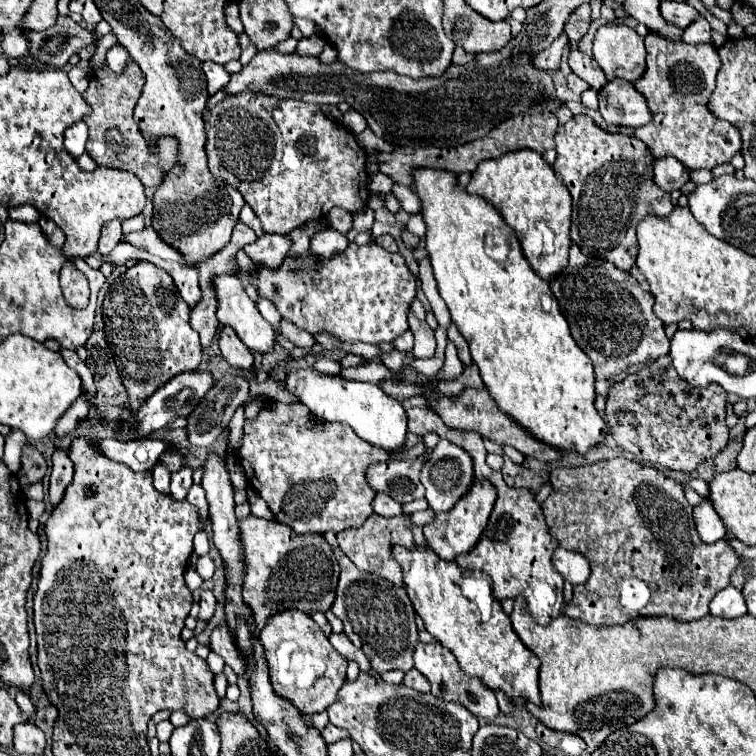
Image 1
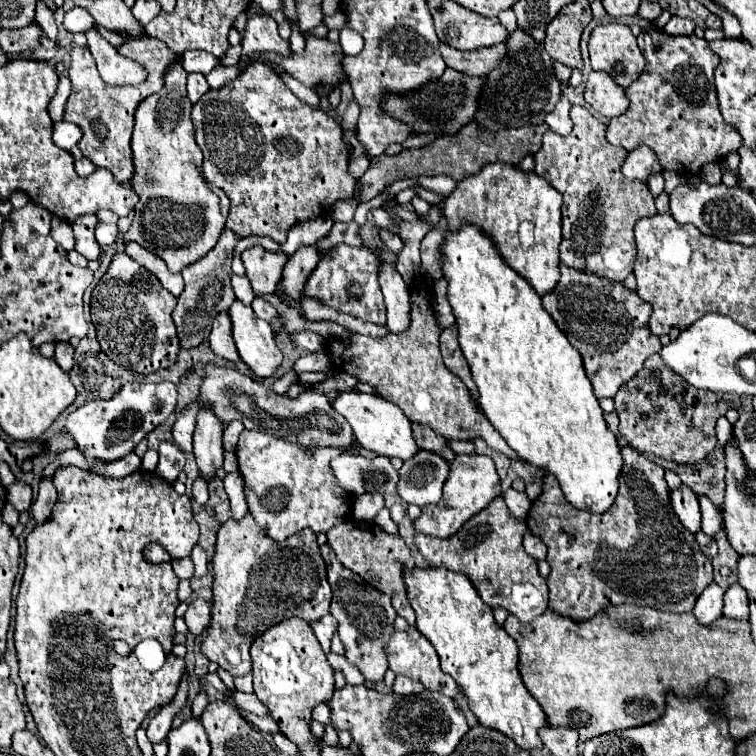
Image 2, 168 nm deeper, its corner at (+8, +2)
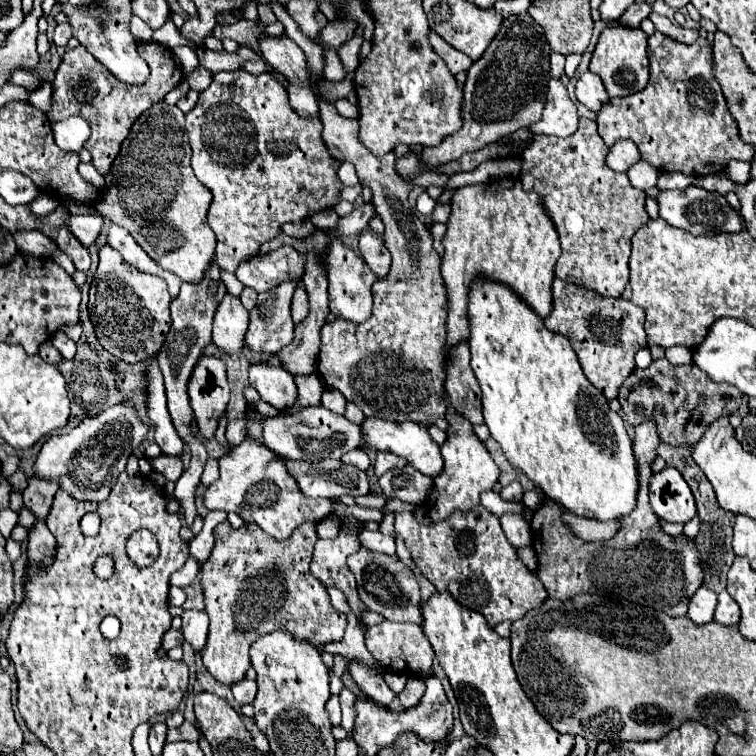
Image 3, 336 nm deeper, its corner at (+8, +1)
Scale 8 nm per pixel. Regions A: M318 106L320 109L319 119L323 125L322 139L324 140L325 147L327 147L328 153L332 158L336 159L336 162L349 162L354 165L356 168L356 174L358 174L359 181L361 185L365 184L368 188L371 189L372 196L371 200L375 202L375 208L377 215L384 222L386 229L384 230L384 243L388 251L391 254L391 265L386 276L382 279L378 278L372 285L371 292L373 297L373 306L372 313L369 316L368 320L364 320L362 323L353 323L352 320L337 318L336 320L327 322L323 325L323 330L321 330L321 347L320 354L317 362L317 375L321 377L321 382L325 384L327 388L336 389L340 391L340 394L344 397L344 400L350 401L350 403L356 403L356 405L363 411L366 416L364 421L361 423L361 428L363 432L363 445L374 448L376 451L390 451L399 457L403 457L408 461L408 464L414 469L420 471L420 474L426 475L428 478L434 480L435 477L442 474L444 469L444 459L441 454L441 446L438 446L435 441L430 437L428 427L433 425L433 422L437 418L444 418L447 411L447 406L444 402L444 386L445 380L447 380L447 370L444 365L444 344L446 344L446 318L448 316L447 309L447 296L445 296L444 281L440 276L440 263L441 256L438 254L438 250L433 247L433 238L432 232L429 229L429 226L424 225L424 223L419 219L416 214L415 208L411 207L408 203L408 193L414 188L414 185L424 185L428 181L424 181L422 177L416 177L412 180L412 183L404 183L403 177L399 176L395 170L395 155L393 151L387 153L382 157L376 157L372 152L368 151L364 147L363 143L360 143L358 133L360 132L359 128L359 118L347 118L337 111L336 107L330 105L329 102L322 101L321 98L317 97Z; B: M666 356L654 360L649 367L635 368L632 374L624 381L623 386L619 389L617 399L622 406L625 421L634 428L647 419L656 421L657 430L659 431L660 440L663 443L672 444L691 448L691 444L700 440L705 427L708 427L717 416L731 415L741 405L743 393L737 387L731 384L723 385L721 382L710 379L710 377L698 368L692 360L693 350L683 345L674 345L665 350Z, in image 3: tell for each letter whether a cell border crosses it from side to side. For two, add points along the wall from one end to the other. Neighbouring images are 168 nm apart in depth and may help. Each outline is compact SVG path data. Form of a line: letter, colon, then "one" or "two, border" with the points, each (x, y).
A: two, border (366, 418), (382, 418), (388, 421), (413, 420), (427, 428)
B: two, border (664, 357), (674, 365), (693, 362)

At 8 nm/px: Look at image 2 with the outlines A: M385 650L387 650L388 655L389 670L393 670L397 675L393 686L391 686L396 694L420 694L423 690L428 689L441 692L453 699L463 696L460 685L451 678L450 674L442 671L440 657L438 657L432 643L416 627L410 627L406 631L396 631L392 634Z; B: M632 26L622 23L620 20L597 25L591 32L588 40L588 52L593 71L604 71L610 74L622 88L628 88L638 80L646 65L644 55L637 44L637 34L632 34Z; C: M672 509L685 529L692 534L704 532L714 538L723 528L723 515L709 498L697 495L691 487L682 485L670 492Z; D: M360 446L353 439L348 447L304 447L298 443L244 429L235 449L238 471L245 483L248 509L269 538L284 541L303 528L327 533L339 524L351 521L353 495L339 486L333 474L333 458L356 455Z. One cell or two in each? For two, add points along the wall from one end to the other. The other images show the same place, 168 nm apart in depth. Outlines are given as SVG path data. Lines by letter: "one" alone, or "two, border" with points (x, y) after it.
A: two, border (397, 675), (401, 673), (412, 677), (418, 680), (425, 688)
B: one
C: two, border (699, 495), (700, 512), (701, 529)
D: one

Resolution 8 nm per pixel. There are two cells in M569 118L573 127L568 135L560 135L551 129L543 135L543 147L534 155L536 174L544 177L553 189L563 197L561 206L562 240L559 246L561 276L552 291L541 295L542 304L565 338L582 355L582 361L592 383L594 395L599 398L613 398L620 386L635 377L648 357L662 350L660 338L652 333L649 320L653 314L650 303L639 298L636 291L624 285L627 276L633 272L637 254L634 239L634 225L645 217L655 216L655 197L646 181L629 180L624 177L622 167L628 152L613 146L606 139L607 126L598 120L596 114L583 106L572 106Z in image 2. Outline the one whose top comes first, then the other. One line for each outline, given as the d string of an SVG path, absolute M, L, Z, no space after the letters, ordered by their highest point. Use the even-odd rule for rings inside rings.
M572 106L569 118L573 127L568 135L560 135L551 129L543 135L543 147L534 155L536 174L544 177L553 189L563 197L561 206L562 240L559 246L560 261L567 266L593 272L596 275L611 278L615 282L624 282L633 272L637 254L634 239L634 225L645 217L655 216L658 210L654 206L655 197L646 181L629 180L624 177L622 167L628 152L621 147L613 146L606 139L607 126L598 120L596 114L583 106Z
M563 263L559 270L561 276L552 291L541 295L542 304L565 338L582 355L596 399L613 398L624 382L642 370L648 357L662 350L660 338L649 327L652 306L622 282Z

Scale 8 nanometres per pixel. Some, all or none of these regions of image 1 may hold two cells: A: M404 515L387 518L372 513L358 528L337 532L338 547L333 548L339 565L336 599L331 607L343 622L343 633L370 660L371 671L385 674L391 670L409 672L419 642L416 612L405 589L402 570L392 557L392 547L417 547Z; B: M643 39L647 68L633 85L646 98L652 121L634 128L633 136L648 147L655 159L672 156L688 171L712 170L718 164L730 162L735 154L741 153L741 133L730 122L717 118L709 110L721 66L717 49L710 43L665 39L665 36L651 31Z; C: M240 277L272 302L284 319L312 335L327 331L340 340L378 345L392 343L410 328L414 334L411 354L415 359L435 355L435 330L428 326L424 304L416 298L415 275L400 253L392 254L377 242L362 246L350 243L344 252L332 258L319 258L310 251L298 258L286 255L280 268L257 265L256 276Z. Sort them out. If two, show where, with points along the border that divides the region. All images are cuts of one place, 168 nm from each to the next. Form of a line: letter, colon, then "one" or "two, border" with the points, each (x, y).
A: two, border (338, 546), (358, 568), (379, 575), (392, 584), (404, 588)
B: one
C: two, border (416, 298), (411, 303), (410, 309), (407, 312), (407, 324), (409, 327)

